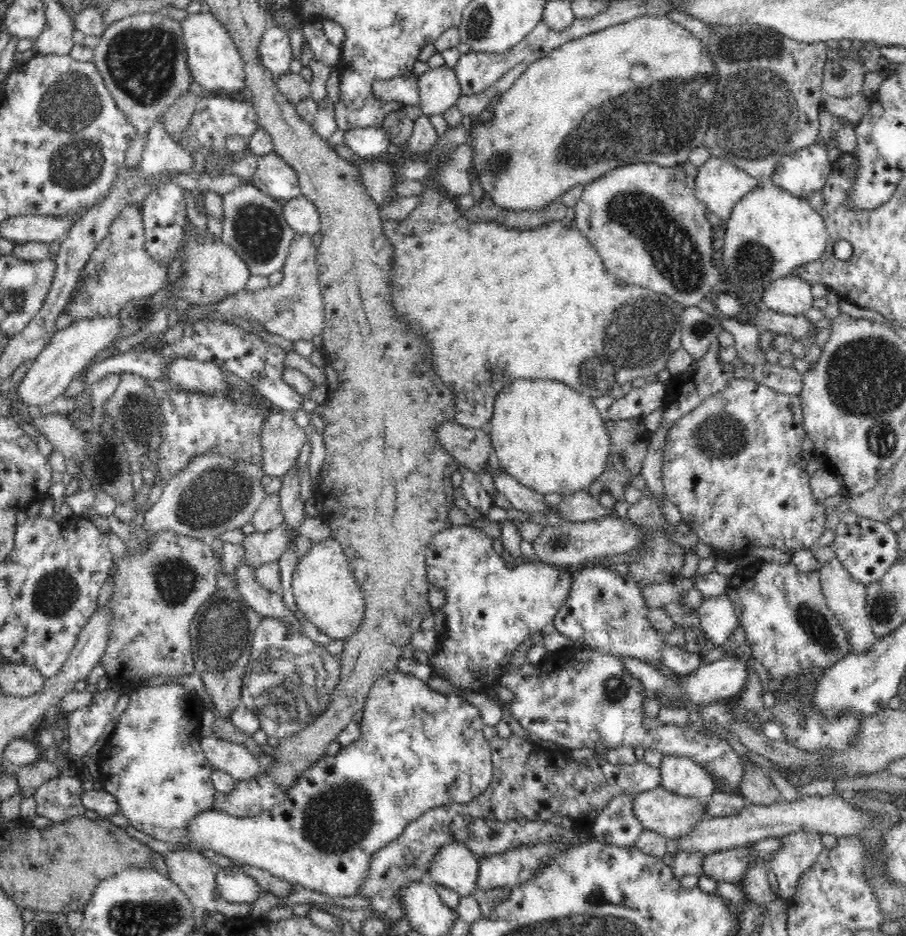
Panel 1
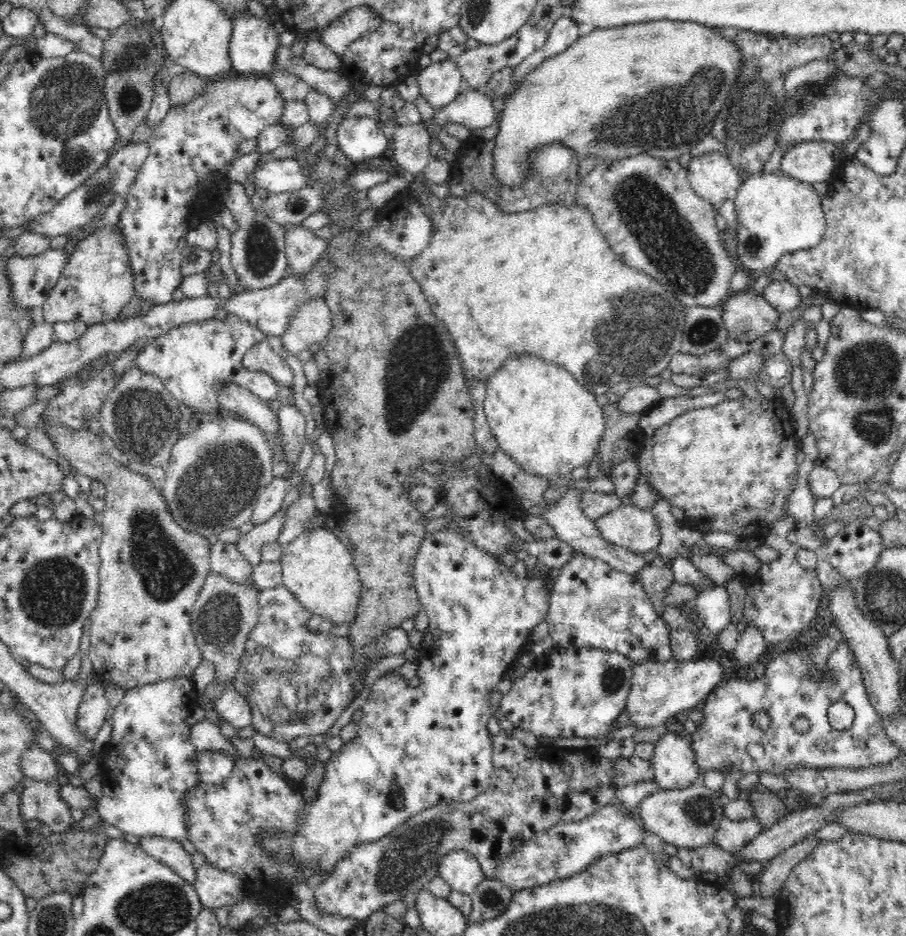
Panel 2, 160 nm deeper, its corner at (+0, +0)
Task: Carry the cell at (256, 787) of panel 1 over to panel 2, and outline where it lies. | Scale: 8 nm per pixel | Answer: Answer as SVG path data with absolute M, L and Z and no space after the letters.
M240 758L236 760L232 775L220 785L205 784L196 786L196 790L188 790L184 805L188 807L186 811L186 827L190 842L196 847L200 854L208 861L208 865L214 868L229 872L244 881L246 896L250 899L261 899L276 908L289 904L290 888L296 884L306 883L301 869L290 859L276 859L266 853L262 847L263 835L265 833L290 833L294 835L299 826L300 814L305 808L304 796L302 794L302 782L293 784L280 774L276 774L266 762L256 758Z

